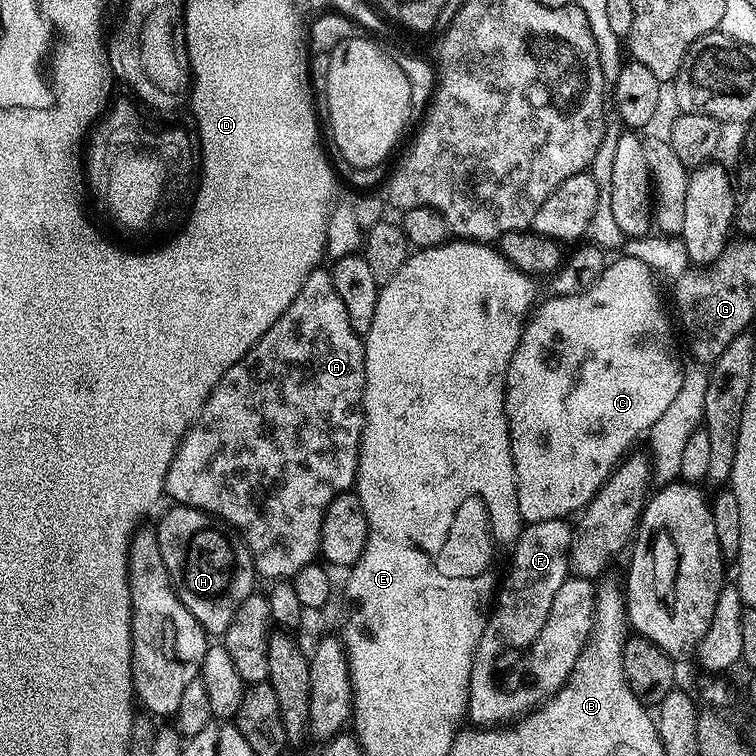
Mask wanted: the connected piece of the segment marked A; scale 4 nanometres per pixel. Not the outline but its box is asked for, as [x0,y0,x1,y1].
[164,267,366,582]

